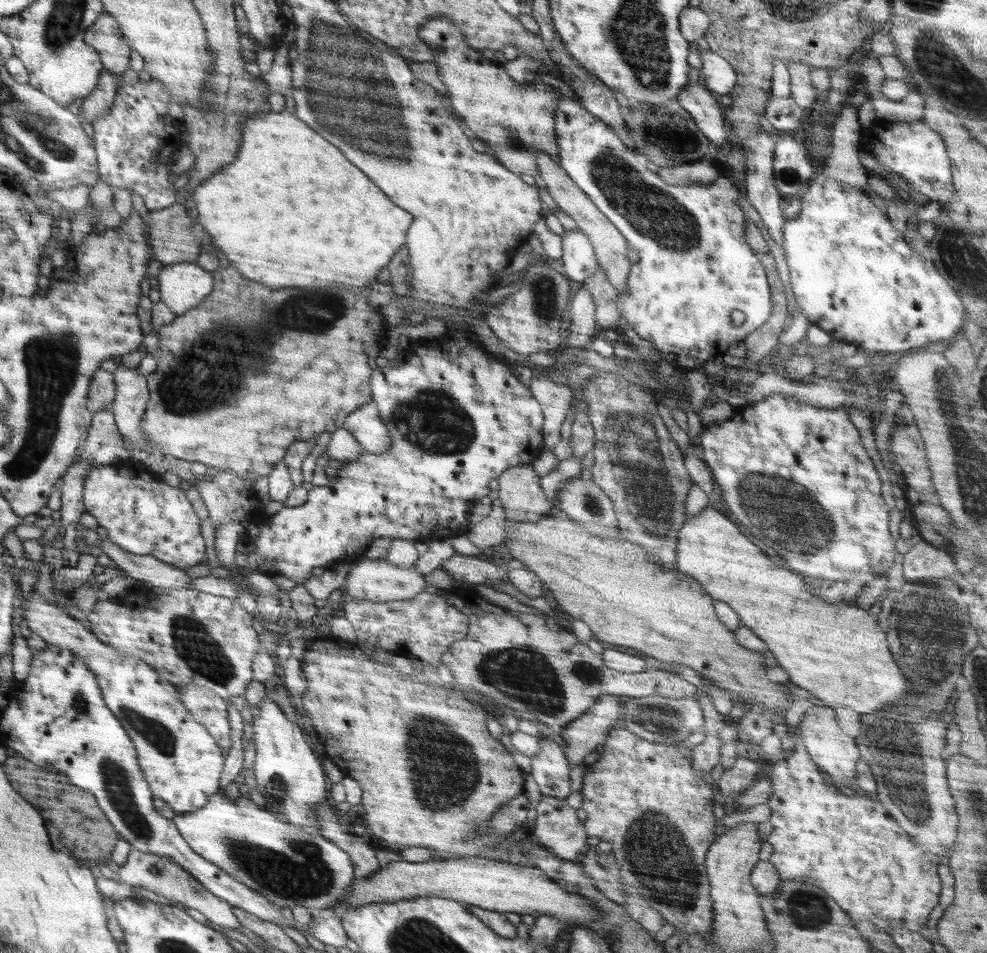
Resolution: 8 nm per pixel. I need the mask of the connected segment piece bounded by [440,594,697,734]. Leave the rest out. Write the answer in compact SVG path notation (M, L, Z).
M450 594L450 596L446 598L446 602L455 606L458 610L461 610L469 618L467 635L462 640L453 642L448 651L442 655L442 659L440 659L440 662L450 669L450 673L452 674L455 682L462 682L462 684L466 684L466 686L472 686L471 690L478 690L478 692L482 692L482 694L490 696L492 700L496 700L496 702L500 702L500 704L504 704L504 706L508 706L508 710L516 710L516 712L518 712L521 716L522 712L524 712L524 714L526 714L526 719L534 720L537 723L543 722L547 726L550 726L550 728L558 734L561 734L564 727L567 727L573 720L580 718L596 702L596 699L603 694L618 694L623 698L660 695L666 698L675 698L676 700L679 698L696 699L697 697L696 687L692 685L691 682L684 680L680 675L674 673L668 673L660 669L648 670L640 673L624 673L606 668L606 666L604 666L604 662L602 662L602 656L600 654L594 654L594 652L588 648L587 644L581 643L577 639L577 636L572 631L557 624L555 620L549 620L548 616L542 616L541 618L535 615L530 618L530 624L524 624L518 616L514 616L514 614L508 612L508 609L499 607L498 605L488 604L488 602L482 602L482 600L480 600L478 604L470 604L470 602L468 602L468 594L464 594L464 596Z

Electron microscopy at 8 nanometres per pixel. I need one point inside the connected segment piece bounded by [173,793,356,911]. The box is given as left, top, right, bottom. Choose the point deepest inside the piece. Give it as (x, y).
(288, 865)

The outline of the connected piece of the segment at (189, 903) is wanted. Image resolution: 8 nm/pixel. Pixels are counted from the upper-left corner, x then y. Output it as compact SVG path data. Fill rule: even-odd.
M132 849L126 862L119 865L116 879L165 896L181 907L199 910L210 922L220 924L220 926L217 926L219 929L233 931L240 925L237 916L233 913L233 906L229 902L214 896L212 892L208 892L203 884L200 884L189 872L180 868L179 864L172 862L171 858L165 858L165 856L158 856L157 854L146 854ZM224 926L228 926L228 928L224 928Z

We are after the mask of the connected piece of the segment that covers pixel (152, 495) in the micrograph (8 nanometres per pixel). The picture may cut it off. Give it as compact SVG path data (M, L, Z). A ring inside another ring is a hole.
M111 464L90 468L84 480L82 500L85 511L108 531L110 542L128 554L151 555L182 570L203 562L205 540L185 491L149 474L124 476L120 468L113 468Z

